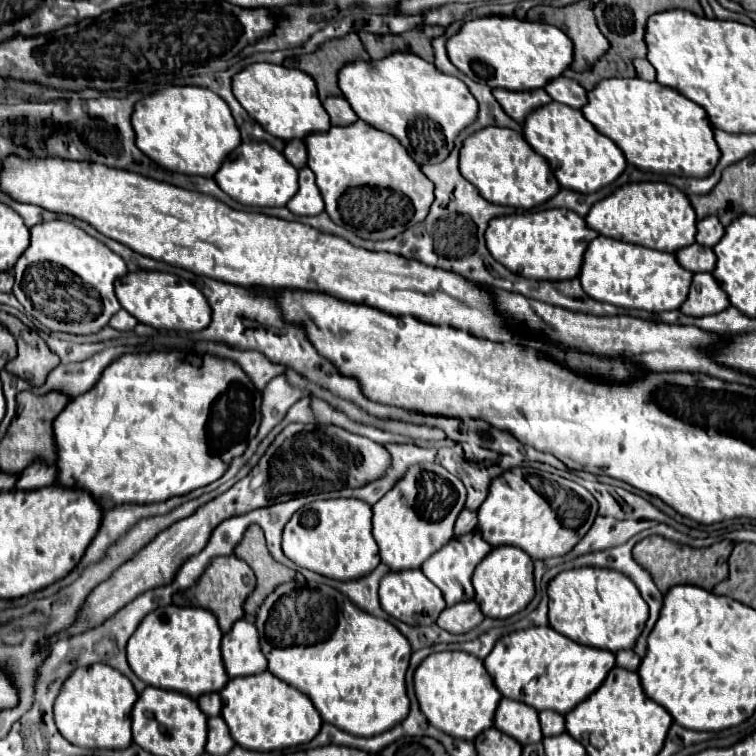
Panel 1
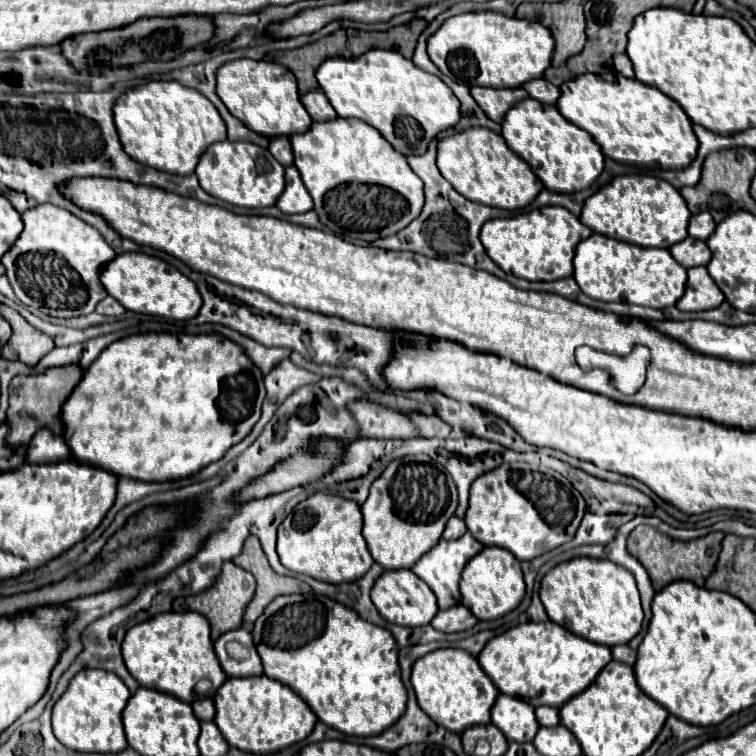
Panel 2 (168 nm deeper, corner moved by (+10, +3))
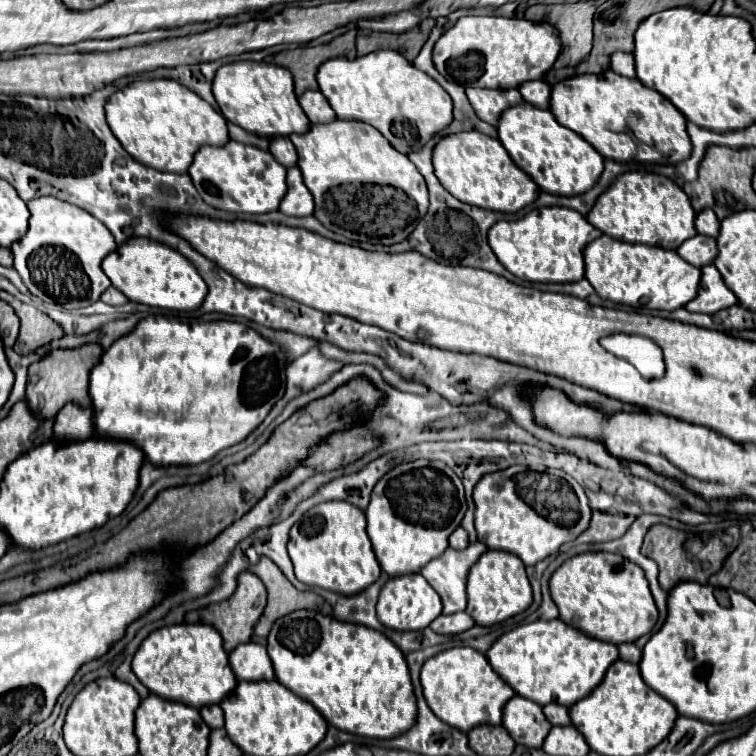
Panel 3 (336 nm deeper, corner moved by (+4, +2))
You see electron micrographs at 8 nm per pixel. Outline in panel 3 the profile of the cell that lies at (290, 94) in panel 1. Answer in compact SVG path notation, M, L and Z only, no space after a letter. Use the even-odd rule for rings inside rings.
M239 61L223 65L215 73L213 93L223 117L249 133L271 139L277 135L307 133L309 129L309 119L305 117L303 109L297 103L293 79L285 67L255 61Z

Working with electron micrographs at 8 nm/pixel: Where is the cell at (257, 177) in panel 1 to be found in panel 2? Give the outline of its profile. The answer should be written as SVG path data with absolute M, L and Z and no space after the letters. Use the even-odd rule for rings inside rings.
M217 142L211 144L201 156L195 170L199 184L205 192L235 206L263 208L273 206L285 188L285 168L271 156L267 148L251 142Z

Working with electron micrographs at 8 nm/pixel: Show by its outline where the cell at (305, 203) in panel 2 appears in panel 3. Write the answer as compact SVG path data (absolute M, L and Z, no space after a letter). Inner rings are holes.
M297 167L287 169L287 193L279 205L279 211L283 215L293 215L293 217L313 215L311 193L303 185L303 179L301 179L301 173Z

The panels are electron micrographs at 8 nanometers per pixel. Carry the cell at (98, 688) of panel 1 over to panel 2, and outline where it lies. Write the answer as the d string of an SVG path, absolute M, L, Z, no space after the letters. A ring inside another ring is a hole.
M81 670L69 682L67 692L55 702L51 726L55 738L79 752L121 752L127 748L121 712L129 700L129 688L123 680L105 670Z

